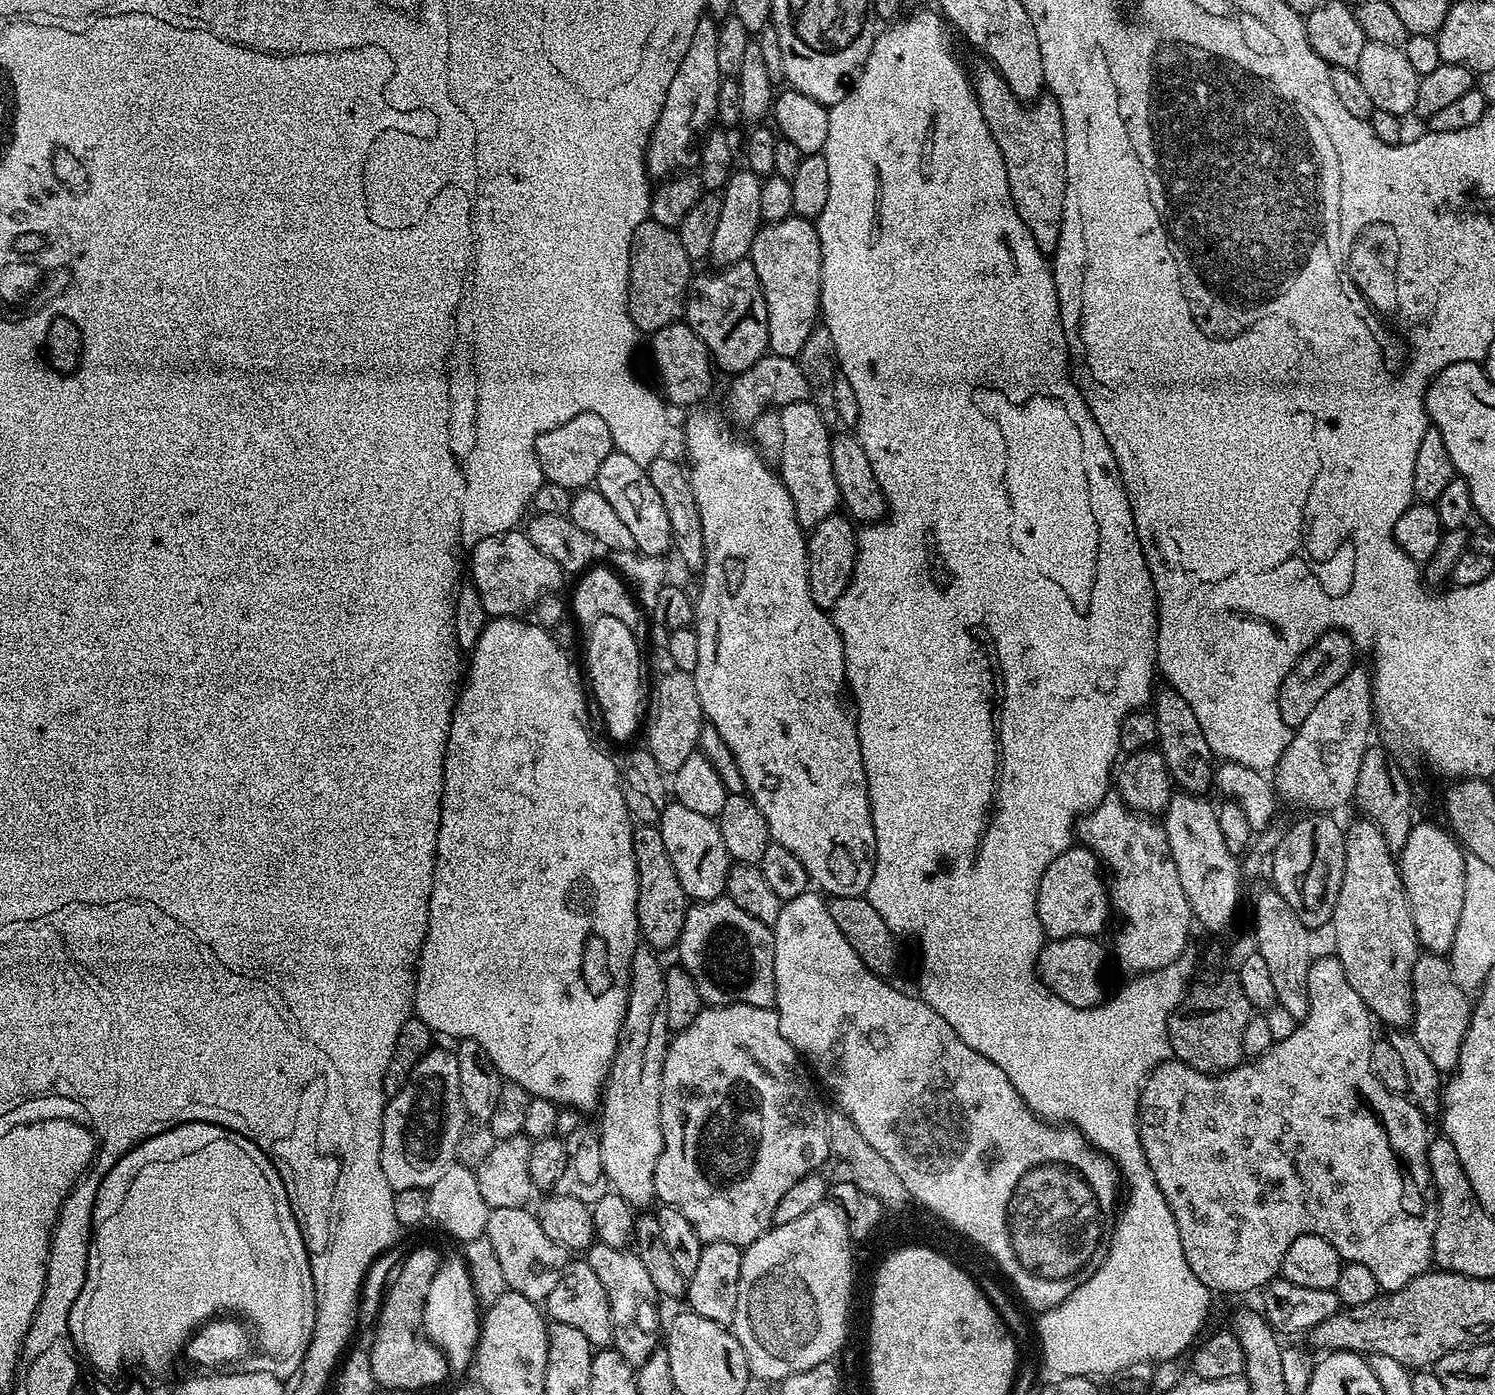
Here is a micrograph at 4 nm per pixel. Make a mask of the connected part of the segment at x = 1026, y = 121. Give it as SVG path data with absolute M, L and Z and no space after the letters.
M985 67L974 72L976 97L990 126L990 134L994 134L998 150L1002 150L1014 210L1018 210L1018 218L1026 222L1026 230L1034 234L1034 242L1038 242L1041 252L1051 254L1056 251L1062 234L1066 194L1066 142L1060 104L1048 94L1027 104L1011 92L994 67Z

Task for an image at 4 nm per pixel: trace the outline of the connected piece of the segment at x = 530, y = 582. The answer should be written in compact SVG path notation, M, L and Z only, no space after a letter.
M513 530L479 540L472 551L471 584L482 598L489 617L515 616L532 610L538 600L548 593L559 593L560 583L566 580L554 558L546 558L523 531Z

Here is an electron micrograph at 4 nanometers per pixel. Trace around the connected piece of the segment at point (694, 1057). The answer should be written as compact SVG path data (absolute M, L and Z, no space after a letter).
M745 1004L704 1006L701 1007L698 1018L694 1018L694 1022L686 1026L686 1030L677 1032L671 1037L669 1054L665 1056L665 1066L662 1070L661 1130L664 1149L657 1160L657 1170L654 1174L655 1199L661 1205L678 1210L678 1214L683 1214L686 1222L694 1226L698 1238L704 1244L710 1242L730 1242L741 1246L753 1244L764 1232L773 1227L772 1215L778 1202L782 1202L782 1194L786 1194L786 1190L790 1190L794 1182L806 1178L806 1174L823 1169L824 1159L829 1159L830 1149L826 1130L829 1109L824 1108L819 1094L816 1093L817 1085L810 1072L808 1077L807 1071L809 1072L809 1069L802 1063L796 1048L790 1046L786 1038L782 1038L778 1018L775 1011L770 1008Z

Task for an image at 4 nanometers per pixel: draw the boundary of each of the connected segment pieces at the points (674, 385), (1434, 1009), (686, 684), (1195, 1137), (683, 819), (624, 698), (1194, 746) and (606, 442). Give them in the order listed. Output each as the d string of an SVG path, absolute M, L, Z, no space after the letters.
M677 322L670 326L662 326L662 330L651 333L650 340L652 340L652 368L656 371L655 383L663 399L669 405L696 404L699 400L706 399L708 391L712 388L712 372L714 373L712 356L698 338L698 334L690 330L688 323Z
M1435 952L1417 955L1412 971L1412 1006L1414 1011L1410 1031L1414 1038L1418 1038L1423 1052L1430 1057L1430 1062L1434 1062L1434 1066L1438 1066L1440 1073L1455 1072L1473 1005L1458 982L1454 982L1451 963L1443 955Z
M671 672L659 677L655 681L656 697L652 705L646 708L646 732L648 741L646 747L650 754L654 754L654 762L666 774L675 774L678 766L690 758L690 754L697 751L699 732L706 723L706 717L696 689L696 678L691 672Z
M1317 955L1309 966L1309 1012L1297 1023L1290 1038L1275 1041L1259 1058L1240 1063L1228 1072L1199 1072L1180 1060L1169 1058L1159 1064L1140 1091L1140 1135L1142 1150L1162 1198L1174 1214L1178 1238L1182 1242L1182 1254L1194 1270L1194 1278L1202 1282L1213 1294L1219 1292L1252 1292L1263 1289L1281 1275L1284 1256L1299 1236L1314 1235L1325 1239L1340 1255L1342 1261L1368 1267L1378 1278L1381 1293L1402 1290L1414 1278L1429 1271L1433 1263L1432 1247L1436 1233L1436 1189L1432 1187L1432 1175L1428 1165L1429 1121L1407 1095L1395 1096L1372 1069L1373 1017L1358 998L1354 986L1342 970L1342 962L1335 955Z
M669 802L660 815L659 830L663 845L669 854L674 874L678 876L682 890L692 902L717 900L725 895L724 887L730 867L726 842L722 842L719 823L706 814L698 814L686 806Z
M599 618L587 629L588 634L588 680L596 695L596 704L604 715L604 724L616 740L628 740L642 728L642 704L640 708L640 648L636 645L637 633L627 628L618 618Z
M1167 686L1161 689L1161 692L1159 689L1154 696L1158 750L1162 754L1173 785L1179 791L1189 792L1192 796L1204 796L1207 788L1211 789L1214 784L1214 757L1210 742L1206 742L1206 734L1202 734L1202 726L1198 726L1200 716L1190 710L1190 704L1174 689Z
M583 412L570 422L562 422L562 426L539 436L536 440L536 461L547 483L579 490L589 487L595 481L598 466L606 462L613 450L610 426L606 426L603 416Z

